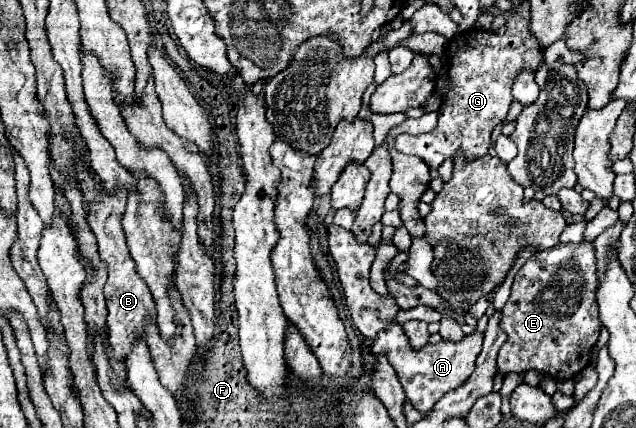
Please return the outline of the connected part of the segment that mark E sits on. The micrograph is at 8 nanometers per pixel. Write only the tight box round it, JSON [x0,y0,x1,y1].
[498,243,602,381]

